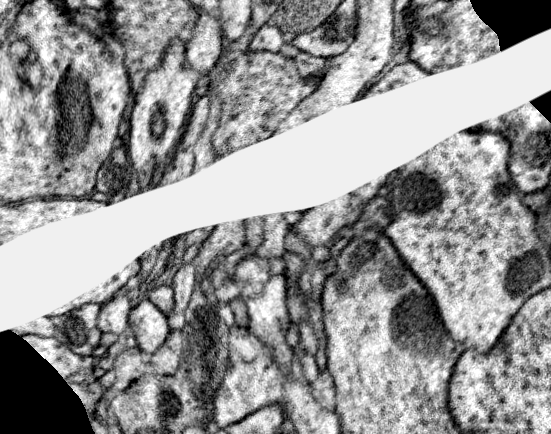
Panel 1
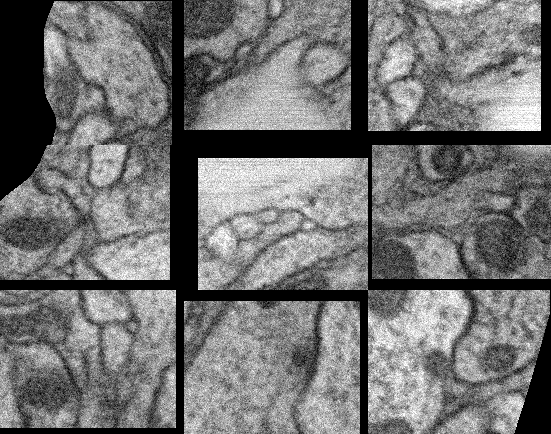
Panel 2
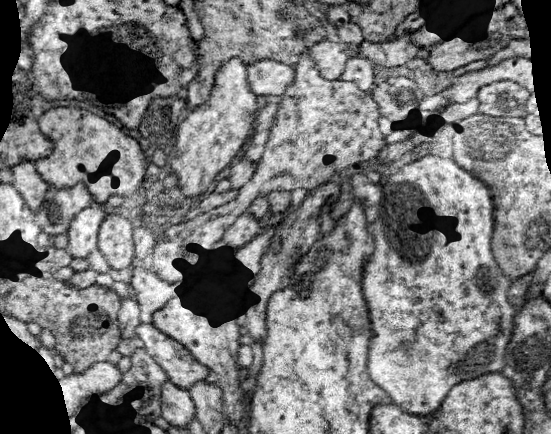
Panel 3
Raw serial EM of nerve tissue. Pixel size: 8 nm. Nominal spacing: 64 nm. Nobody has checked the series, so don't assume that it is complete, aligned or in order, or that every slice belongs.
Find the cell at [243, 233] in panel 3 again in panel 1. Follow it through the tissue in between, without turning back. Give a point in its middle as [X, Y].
[249, 275]

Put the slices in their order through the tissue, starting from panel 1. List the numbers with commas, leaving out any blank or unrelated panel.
1, 2, 3

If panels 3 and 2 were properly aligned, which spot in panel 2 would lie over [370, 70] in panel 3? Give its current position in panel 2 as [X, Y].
[422, 101]

